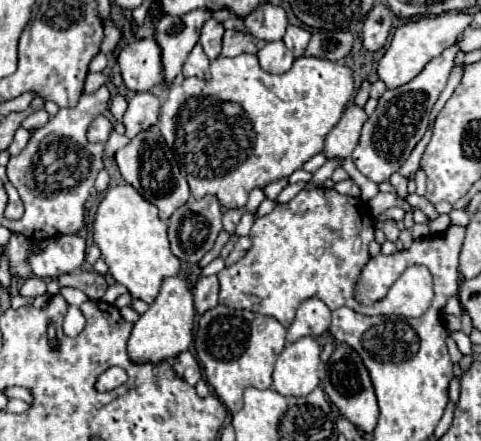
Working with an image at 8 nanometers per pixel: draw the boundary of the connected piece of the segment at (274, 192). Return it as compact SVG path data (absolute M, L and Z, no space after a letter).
M279 179L279 181L273 181L273 183L269 183L263 191L265 191L265 195L267 195L267 199L277 199L277 195L285 189L289 185L289 181L287 179Z

